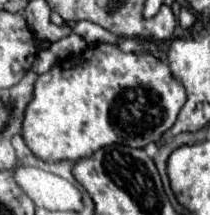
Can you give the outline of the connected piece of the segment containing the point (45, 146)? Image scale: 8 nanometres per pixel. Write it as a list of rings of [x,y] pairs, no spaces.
[[[101,43],[87,47],[79,57],[53,65],[47,73],[37,77],[33,85],[33,99],[23,117],[23,141],[35,157],[51,163],[91,157],[99,147],[113,143],[143,147],[157,141],[175,123],[185,101],[185,89],[173,79],[167,63],[155,59],[151,53],[123,53],[117,45]]]

